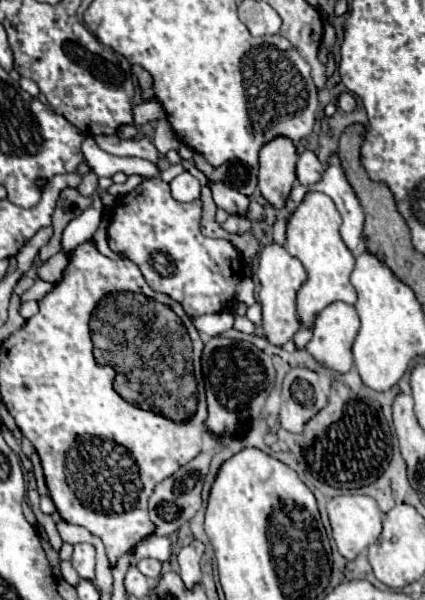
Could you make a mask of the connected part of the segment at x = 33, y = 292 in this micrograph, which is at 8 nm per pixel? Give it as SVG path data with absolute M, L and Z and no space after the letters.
M37 279L37 281L33 283L33 287L23 295L23 301L29 301L29 299L39 301L39 299L43 299L53 287L55 287L55 283L45 283L43 279Z

